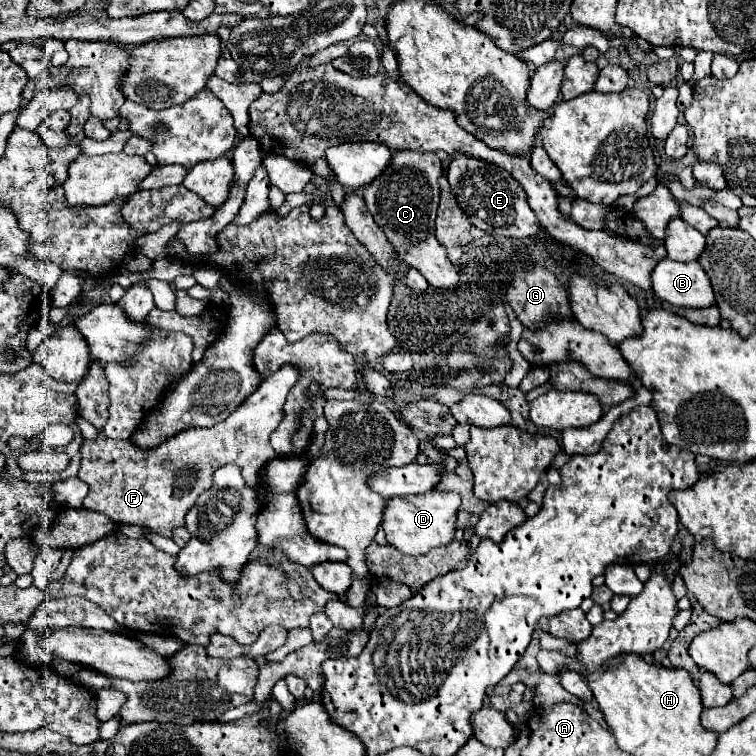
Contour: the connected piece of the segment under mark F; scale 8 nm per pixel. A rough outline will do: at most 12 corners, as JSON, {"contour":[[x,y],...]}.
{"contour":[[283,365],[223,423],[151,449],[81,445],[83,507],[173,537],[237,465],[257,487],[277,457],[297,367]]}

